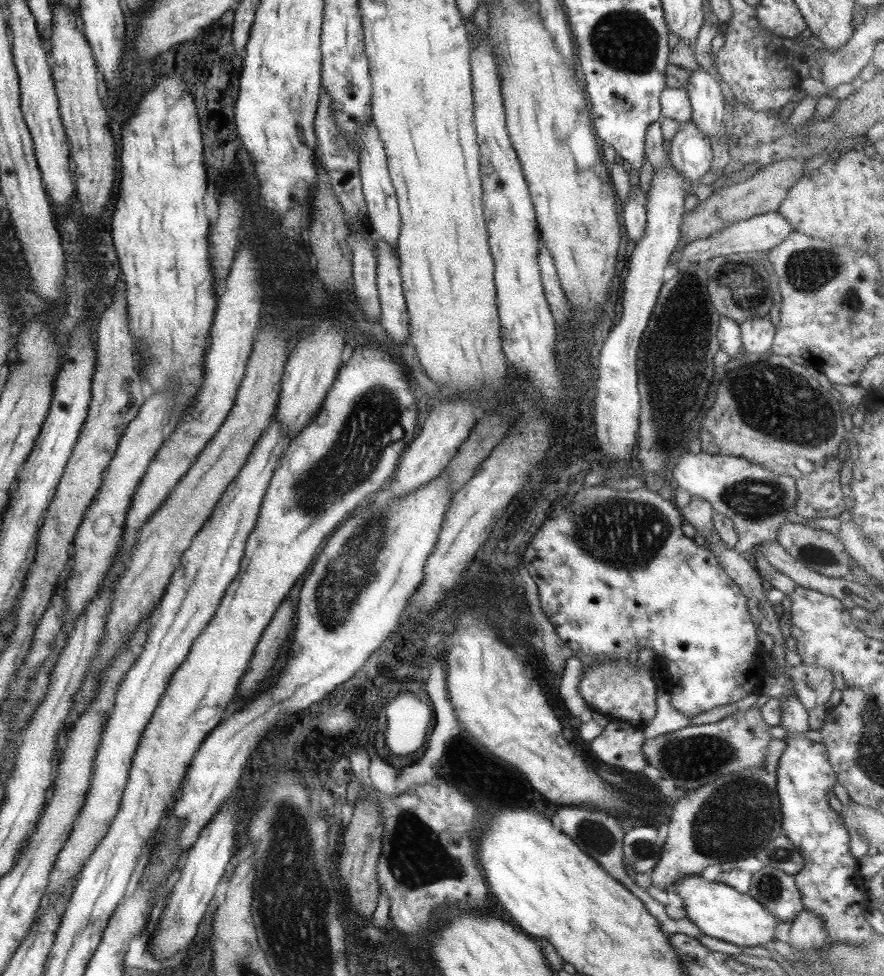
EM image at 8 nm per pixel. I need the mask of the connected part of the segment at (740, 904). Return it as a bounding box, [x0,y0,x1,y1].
[672,874,777,946]

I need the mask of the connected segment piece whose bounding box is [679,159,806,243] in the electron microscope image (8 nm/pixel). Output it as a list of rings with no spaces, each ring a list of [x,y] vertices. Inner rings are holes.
[[[781,160],[767,164],[749,175],[745,181],[733,183],[729,186],[722,186],[718,192],[708,196],[699,202],[689,212],[683,212],[682,224],[679,230],[679,239],[691,242],[697,239],[709,238],[714,232],[719,232],[727,225],[737,221],[747,220],[750,217],[764,214],[769,211],[777,211],[777,208],[785,198],[787,191],[803,175],[804,160],[800,162]]]

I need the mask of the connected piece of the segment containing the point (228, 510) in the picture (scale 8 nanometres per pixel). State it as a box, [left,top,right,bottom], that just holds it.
[41,417,287,908]

